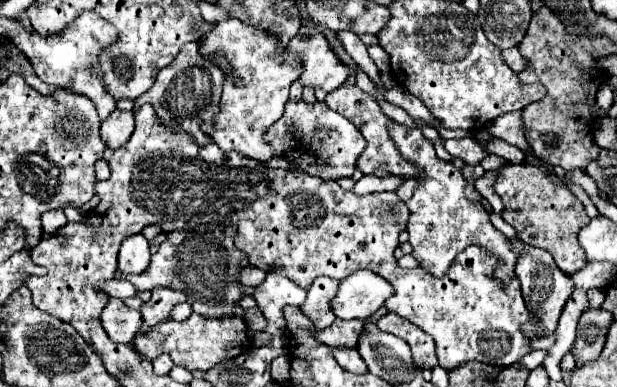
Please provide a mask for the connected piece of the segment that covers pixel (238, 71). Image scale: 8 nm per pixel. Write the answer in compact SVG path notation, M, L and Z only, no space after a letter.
M238 19L216 23L208 39L200 45L200 55L210 57L218 49L224 51L224 57L234 67L234 75L240 77L242 83L226 79L220 115L216 115L216 123L212 123L212 127L204 127L204 131L212 135L220 149L238 151L264 163L274 157L272 145L264 139L264 135L284 113L290 85L300 75L300 61L276 53L276 41L266 31L242 25Z

